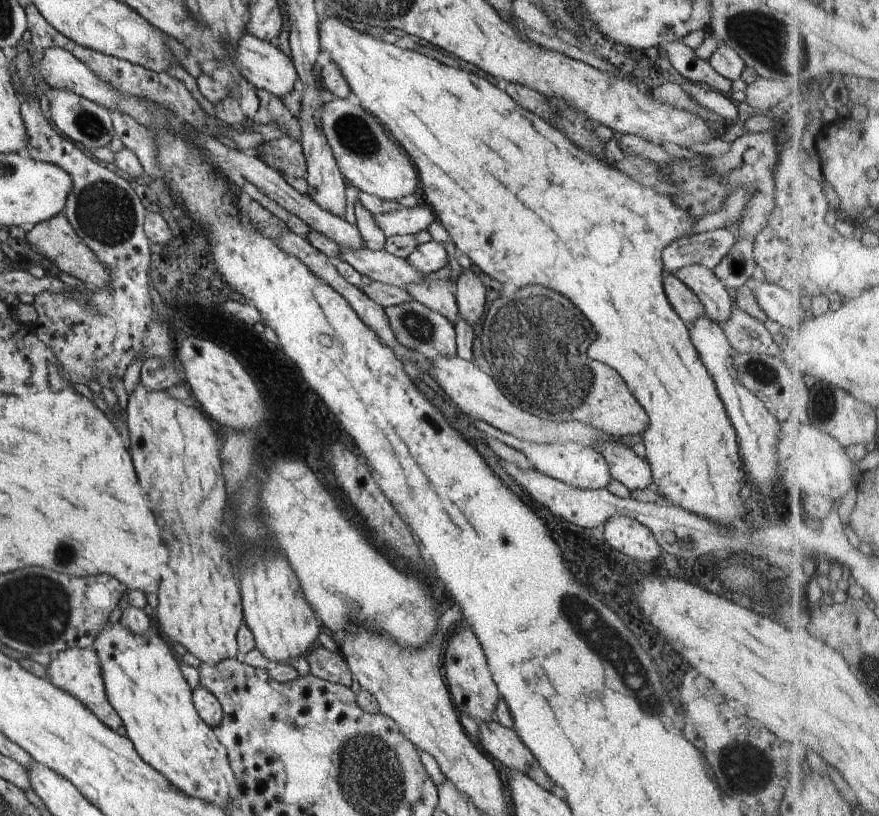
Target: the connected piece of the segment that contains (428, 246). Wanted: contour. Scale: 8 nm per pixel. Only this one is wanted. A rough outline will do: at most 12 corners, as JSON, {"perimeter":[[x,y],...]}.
{"perimeter":[[418,244],[405,259],[430,275],[448,264],[444,244]]}

